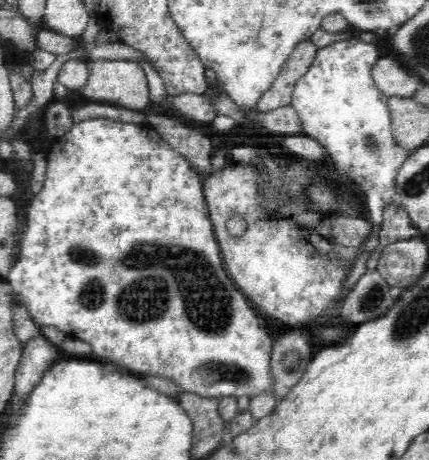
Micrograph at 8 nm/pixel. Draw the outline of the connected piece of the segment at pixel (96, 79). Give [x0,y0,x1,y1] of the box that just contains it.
[82,59,151,111]

